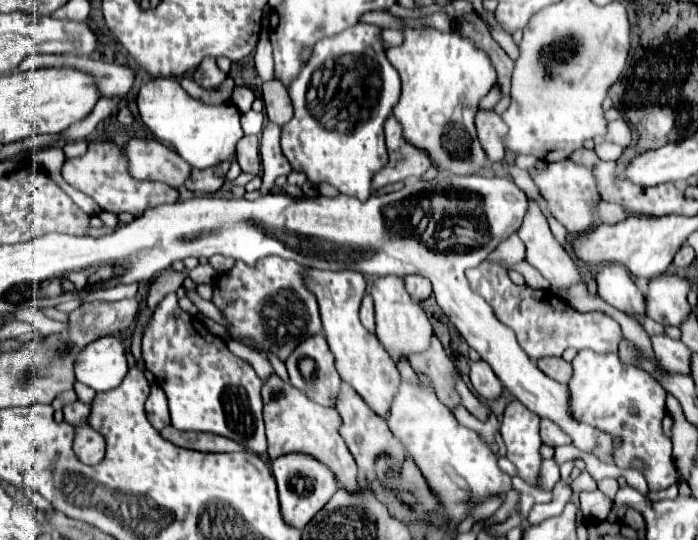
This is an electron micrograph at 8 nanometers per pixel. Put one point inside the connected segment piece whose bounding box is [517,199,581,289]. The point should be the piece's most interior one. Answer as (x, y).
(543, 252)

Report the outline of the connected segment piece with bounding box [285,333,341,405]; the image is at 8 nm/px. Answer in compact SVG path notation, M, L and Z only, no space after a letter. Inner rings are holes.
M321 333L311 335L311 339L305 339L303 343L299 343L299 347L295 347L295 351L291 351L291 355L287 357L285 365L293 387L311 395L311 399L321 405L333 405L341 379L339 379L339 373L335 371L333 355ZM303 357L313 359L311 375L303 375L303 371L299 369L299 361Z

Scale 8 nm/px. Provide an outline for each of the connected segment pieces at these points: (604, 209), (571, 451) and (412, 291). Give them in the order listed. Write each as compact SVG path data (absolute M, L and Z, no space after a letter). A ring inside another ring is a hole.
M601 201L601 203L599 203L597 211L599 211L599 215L601 215L601 221L603 221L603 223L617 223L617 221L623 221L625 217L629 217L629 215L631 215L631 211L623 209L623 207L615 205L615 203L605 203L605 201Z
M563 445L563 447L557 447L555 449L555 459L557 459L559 465L565 463L565 461L571 461L575 457L579 457L579 451L573 445Z
M407 275L407 277L405 277L405 285L407 285L407 293L409 293L411 299L415 299L415 301L425 301L425 299L429 299L431 293L433 293L431 283L429 283L425 277L421 277L421 275Z

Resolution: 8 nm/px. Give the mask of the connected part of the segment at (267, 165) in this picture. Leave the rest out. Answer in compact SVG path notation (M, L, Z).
M267 123L267 127L263 129L263 137L261 137L261 163L263 163L263 185L261 185L261 195L271 191L271 185L275 183L275 179L279 175L289 175L293 169L287 163L283 151L281 151L281 143L279 143L279 135L281 129L275 123Z

